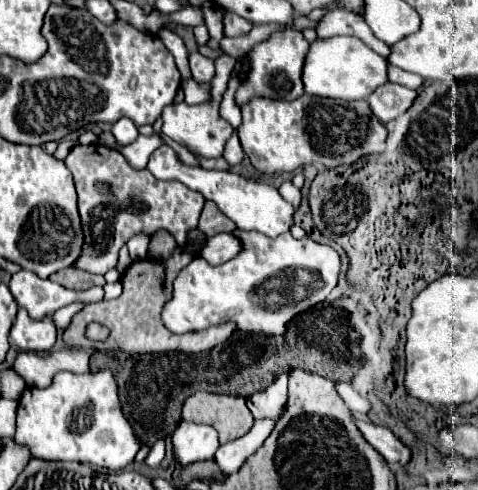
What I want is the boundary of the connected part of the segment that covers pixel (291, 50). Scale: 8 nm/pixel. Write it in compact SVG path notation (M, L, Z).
M293 29L273 33L267 41L255 45L249 51L253 65L251 65L251 71L247 73L245 83L237 91L237 103L243 105L245 99L249 99L251 95L263 95L271 99L297 99L299 95L303 95L301 73L303 73L303 63L305 63L309 45L311 43L303 37L303 33Z

